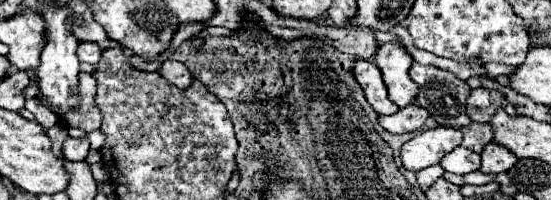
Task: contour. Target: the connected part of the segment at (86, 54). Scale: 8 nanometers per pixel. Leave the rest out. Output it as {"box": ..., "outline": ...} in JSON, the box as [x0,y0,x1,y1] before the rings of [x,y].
{"box":[77,42,101,64],"outline":[[[81,42],[77,48],[77,56],[81,62],[91,62],[97,64],[97,60],[101,58],[101,48],[95,42]]]}

